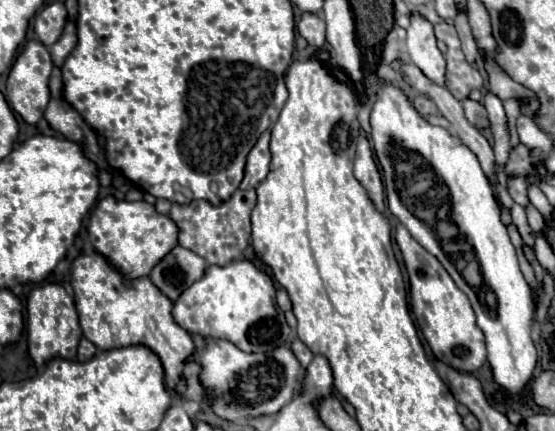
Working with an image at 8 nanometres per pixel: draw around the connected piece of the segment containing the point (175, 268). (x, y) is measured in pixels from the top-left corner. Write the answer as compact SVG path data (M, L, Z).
M175 246L151 270L149 278L171 302L175 302L177 296L181 296L181 292L189 288L189 284L195 284L197 280L201 280L201 276L205 276L205 268L205 258L183 246Z

